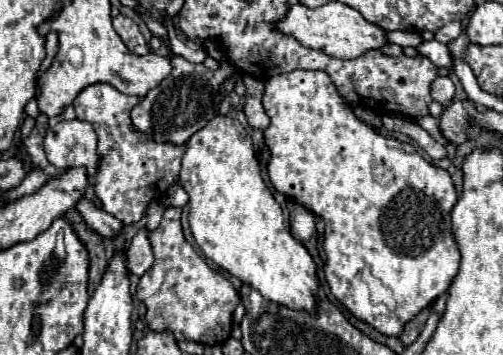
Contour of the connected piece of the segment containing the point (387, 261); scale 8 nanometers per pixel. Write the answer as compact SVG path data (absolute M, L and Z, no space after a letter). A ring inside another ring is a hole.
M292 70L288 74L268 78L264 82L262 106L264 106L266 114L270 116L270 126L268 126L268 130L264 130L264 140L266 140L266 146L272 154L270 162L268 162L268 174L270 174L274 188L278 192L282 192L286 198L290 198L296 204L310 210L314 216L318 216L326 224L326 232L324 232L326 270L324 270L324 274L326 274L326 282L330 286L330 292L336 296L338 302L342 302L348 308L348 312L352 316L370 324L372 328L376 328L384 336L396 336L398 338L404 332L404 324L408 324L418 312L428 308L436 298L440 298L450 288L450 284L456 278L458 268L460 268L460 252L458 252L458 246L452 238L452 222L450 222L450 212L452 212L452 206L456 204L458 196L456 196L450 174L446 170L426 162L410 144L398 142L396 138L390 138L390 136L382 136L378 130L374 130L372 126L362 122L354 114L354 110L348 104L344 104L344 100L340 100L336 86L332 84L332 80L326 72ZM368 268L370 268L370 276L368 276L370 280L364 280L364 274Z

